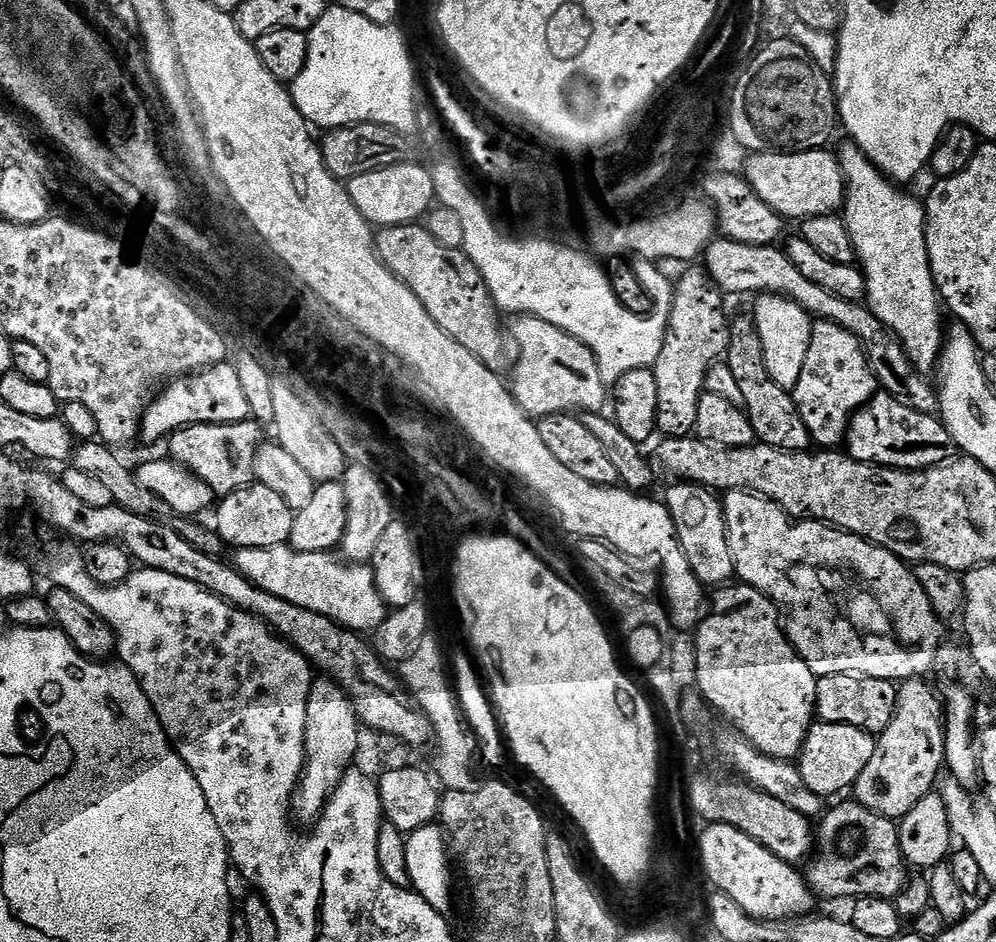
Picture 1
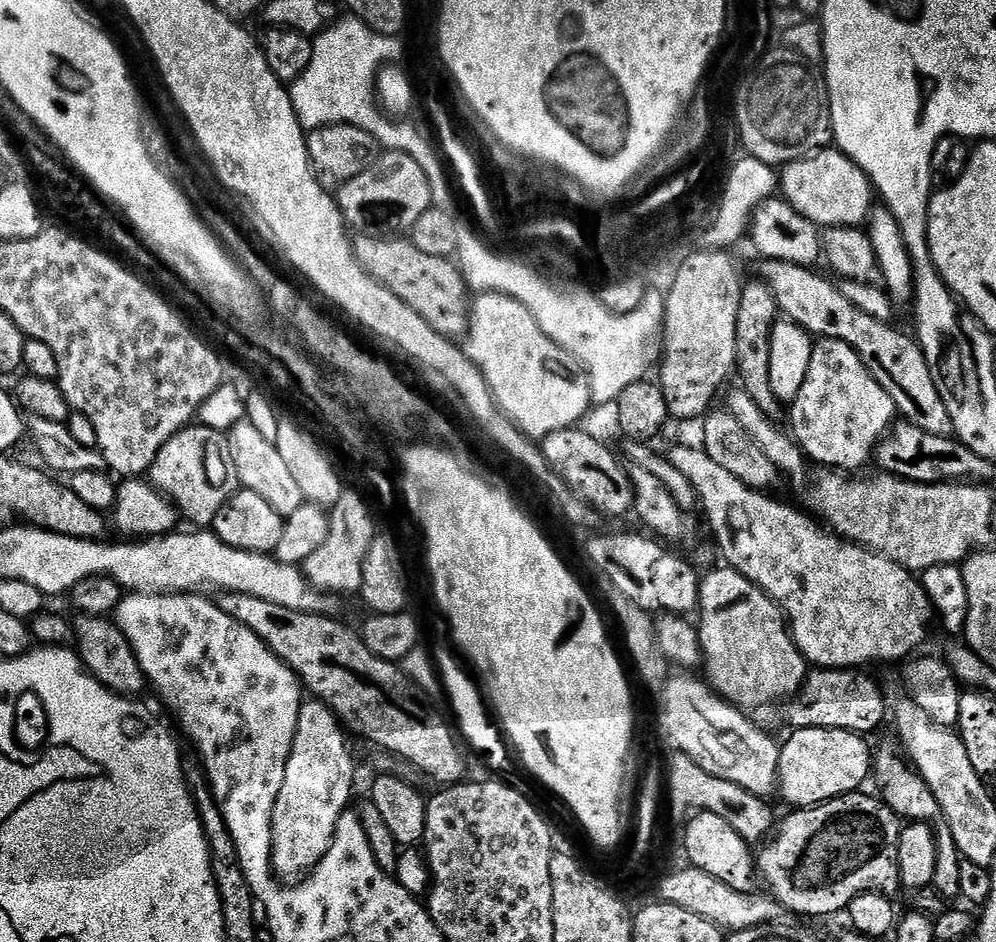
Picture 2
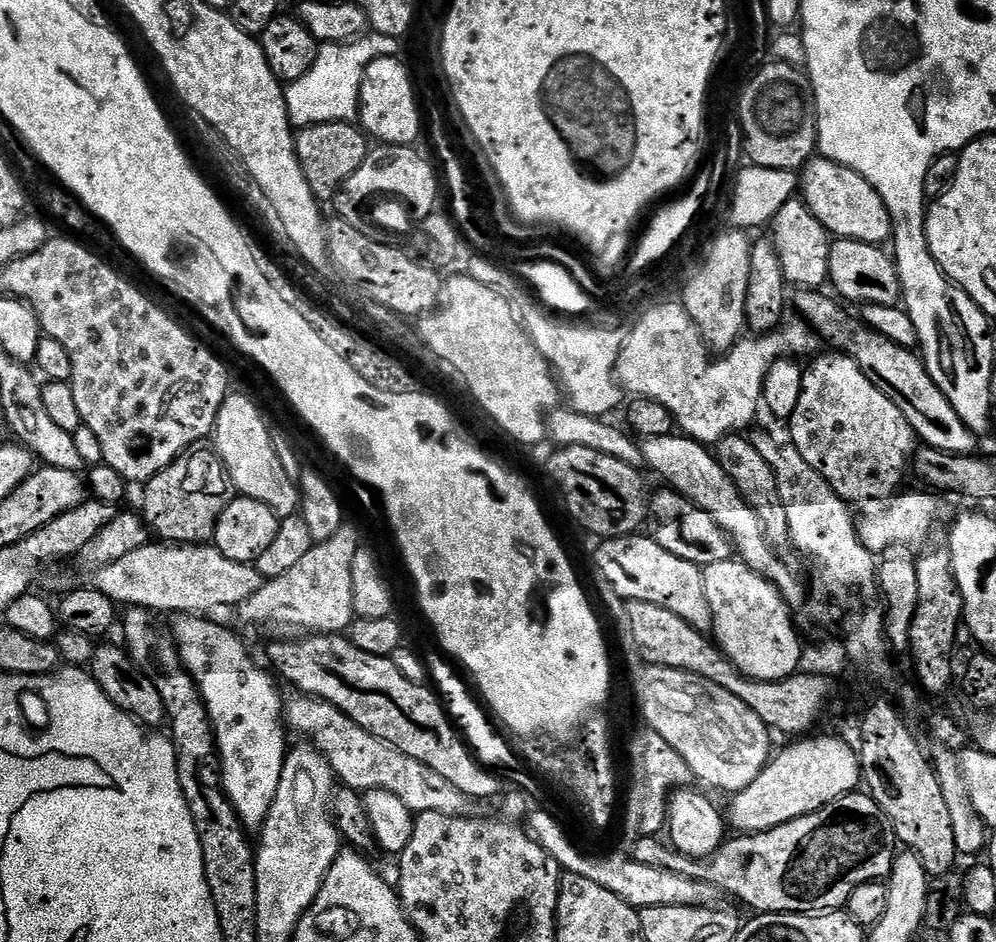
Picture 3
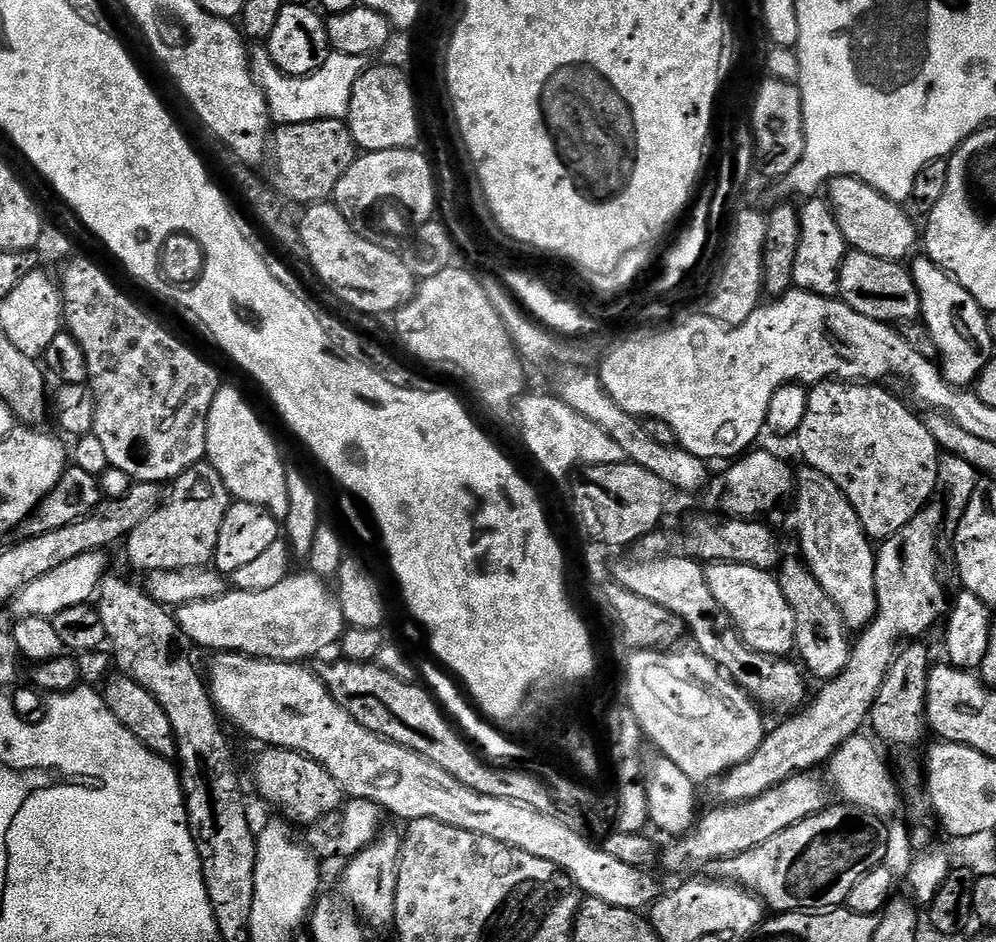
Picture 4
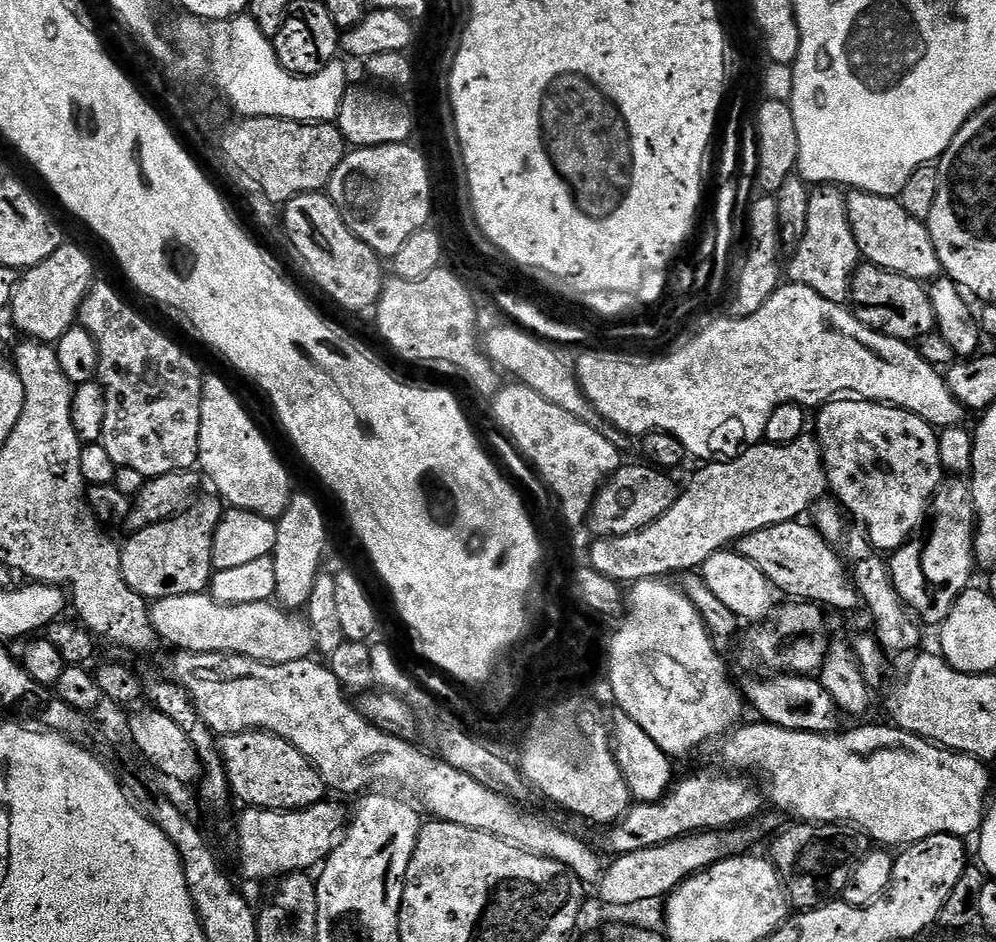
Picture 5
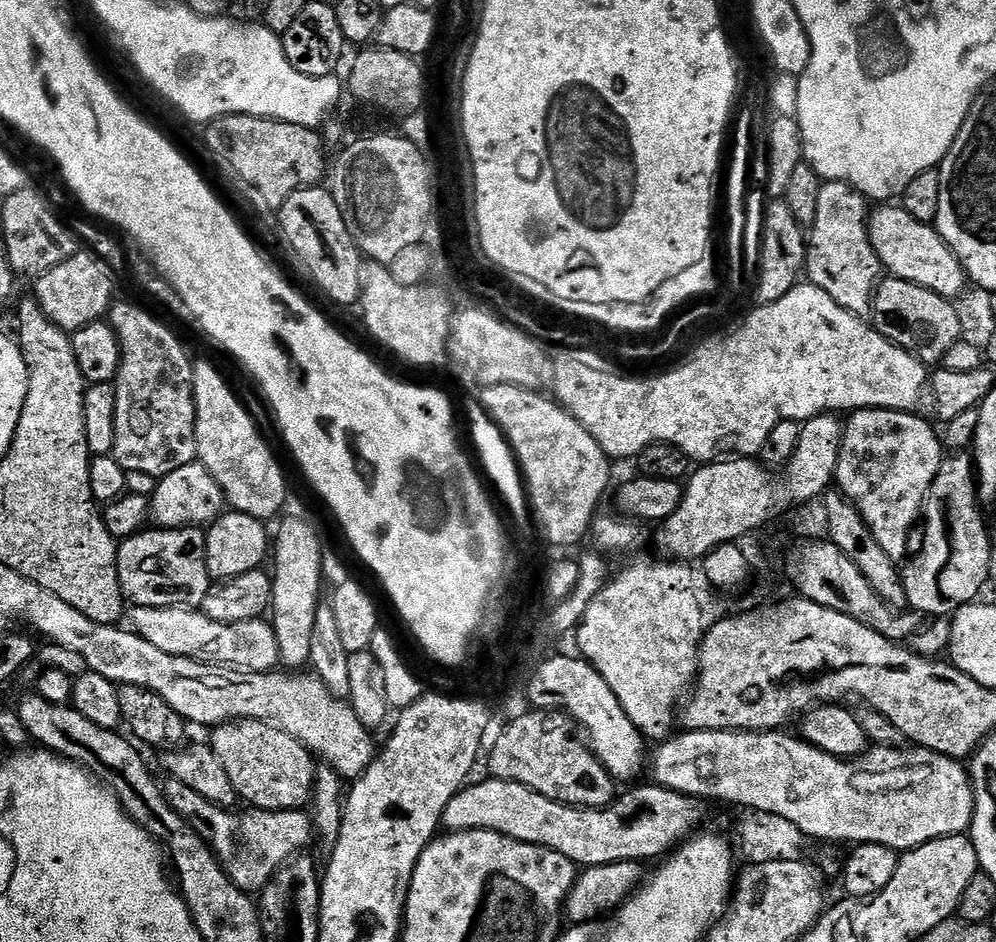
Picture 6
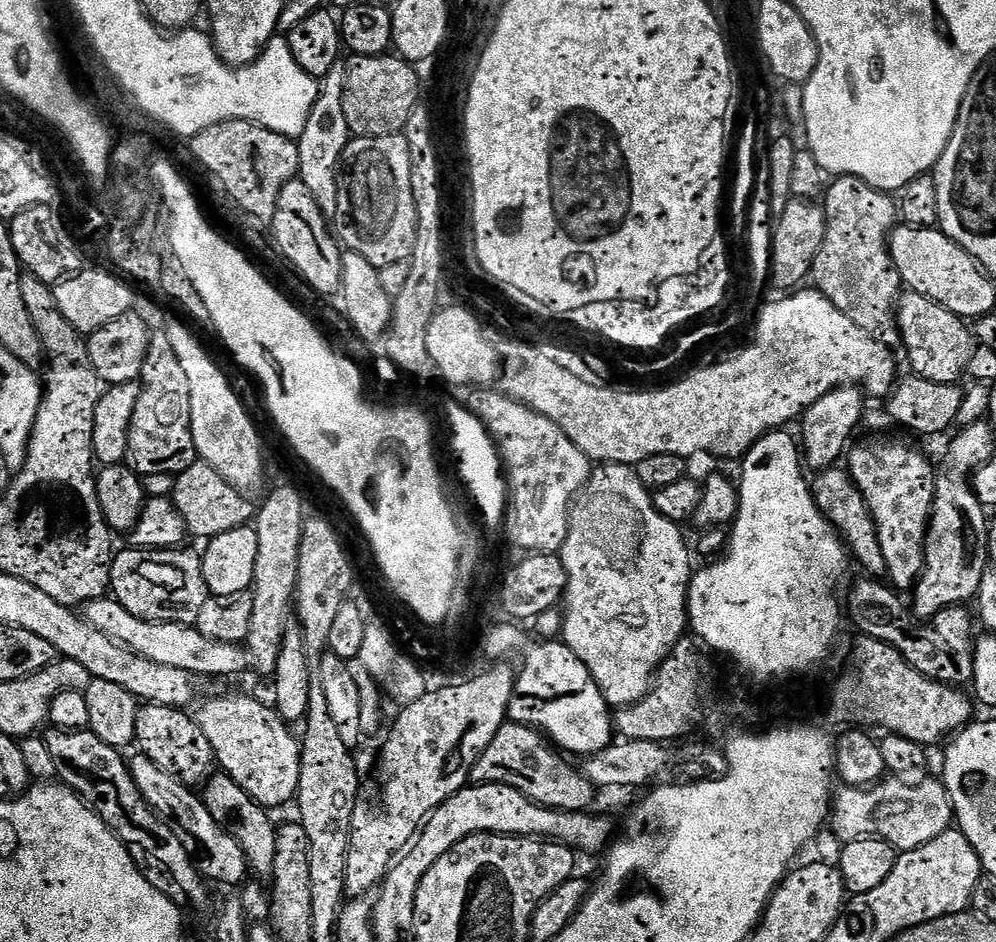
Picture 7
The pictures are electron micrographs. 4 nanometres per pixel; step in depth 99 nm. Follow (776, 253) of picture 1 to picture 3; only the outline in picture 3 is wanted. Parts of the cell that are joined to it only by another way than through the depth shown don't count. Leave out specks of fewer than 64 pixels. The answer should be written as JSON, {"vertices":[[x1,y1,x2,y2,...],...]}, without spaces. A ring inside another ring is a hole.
{"vertices":[[824,290,797,291,794,296,794,308,800,311,799,319,807,324,821,341,829,340,836,347,833,349,852,357,862,374,866,374,866,378,870,378,870,382,874,382,874,386,878,386,878,390,882,390,882,394,886,394,886,398,890,398,890,402,894,402,894,406,902,410,906,422,910,422,917,437,927,447,955,456,973,455,977,451,977,433,970,431,966,422,958,418,958,410,954,410,946,394,938,390,934,378,930,378,926,370,923,359,913,349,896,345,865,323,855,324,848,317,849,309,839,299,831,295,828,297,826,293]]}

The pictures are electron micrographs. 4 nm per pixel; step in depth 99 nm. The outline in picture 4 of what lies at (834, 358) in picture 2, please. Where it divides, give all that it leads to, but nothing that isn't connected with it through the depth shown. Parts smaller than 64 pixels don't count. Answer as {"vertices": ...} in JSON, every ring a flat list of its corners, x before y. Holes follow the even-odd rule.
{"vertices":[[825,380,822,384,813,384,808,388,806,418,802,418,800,431,794,440,800,443,803,463,816,468,854,506,864,532,876,542,883,542,894,535,910,518,923,512,928,500,937,491,938,466,942,450,936,444,923,419,915,416,902,401,887,392,887,387,872,382,837,382]]}

